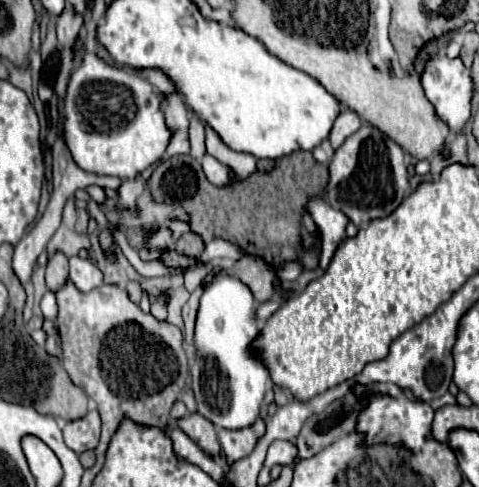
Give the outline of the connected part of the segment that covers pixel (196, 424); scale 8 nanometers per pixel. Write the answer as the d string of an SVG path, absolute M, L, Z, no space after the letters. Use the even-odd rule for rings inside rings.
M200 413L188 415L184 419L178 421L178 427L212 459L220 459L220 443L218 443L218 435L214 425L202 417Z

